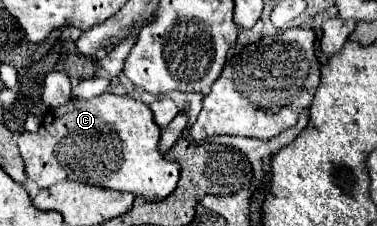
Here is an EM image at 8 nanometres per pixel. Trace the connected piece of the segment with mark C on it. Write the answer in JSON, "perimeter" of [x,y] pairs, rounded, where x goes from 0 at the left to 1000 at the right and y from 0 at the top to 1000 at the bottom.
{"perimeter":[[[276,407],[244,442],[186,442],[159,478],[133,478],[117,504],[111,558],[101,584],[53,584],[48,655],[69,726],[69,779],[101,814],[101,832],[127,832],[159,796],[202,796],[244,823],[271,823],[292,841],[350,850],[398,894],[435,885],[462,850],[477,788],[477,743],[456,708],[435,708],[419,673],[424,558],[408,540],[403,487],[350,425],[308,425]]]}

